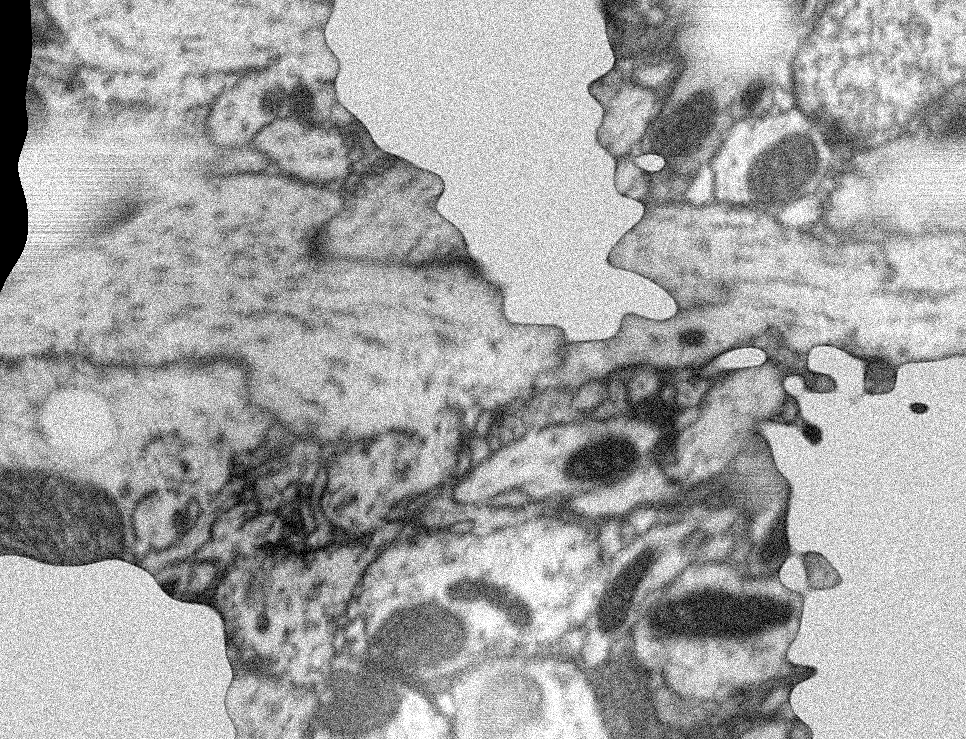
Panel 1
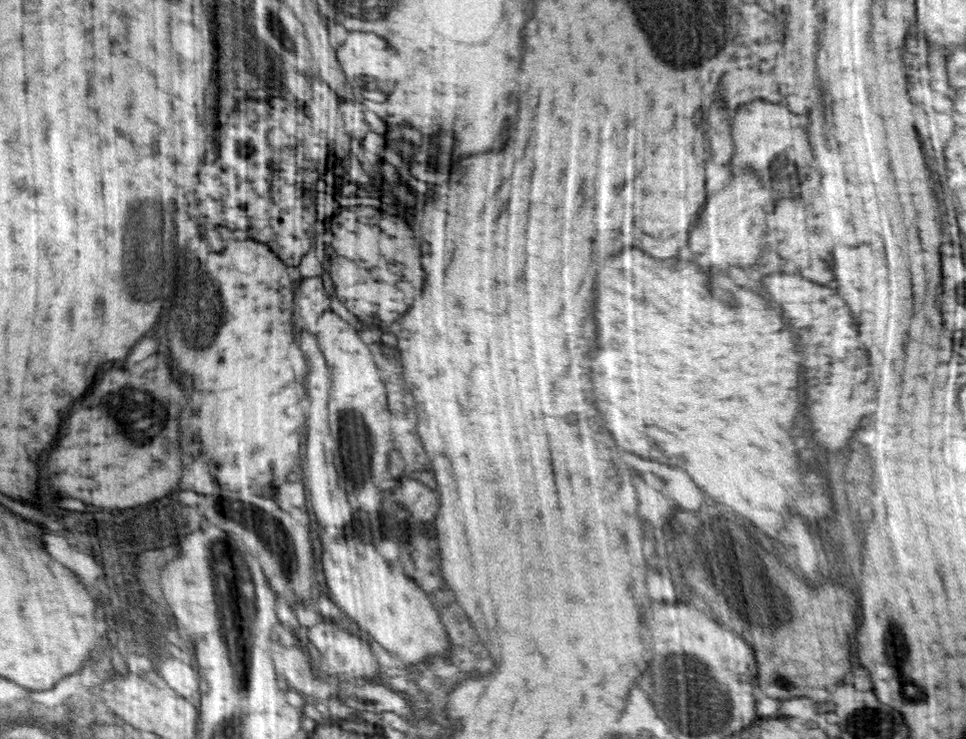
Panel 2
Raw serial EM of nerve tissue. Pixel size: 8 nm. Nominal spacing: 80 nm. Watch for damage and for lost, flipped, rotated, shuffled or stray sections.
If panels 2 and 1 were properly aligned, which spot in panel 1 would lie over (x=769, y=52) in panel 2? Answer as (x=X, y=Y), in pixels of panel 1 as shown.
(x=158, y=111)

